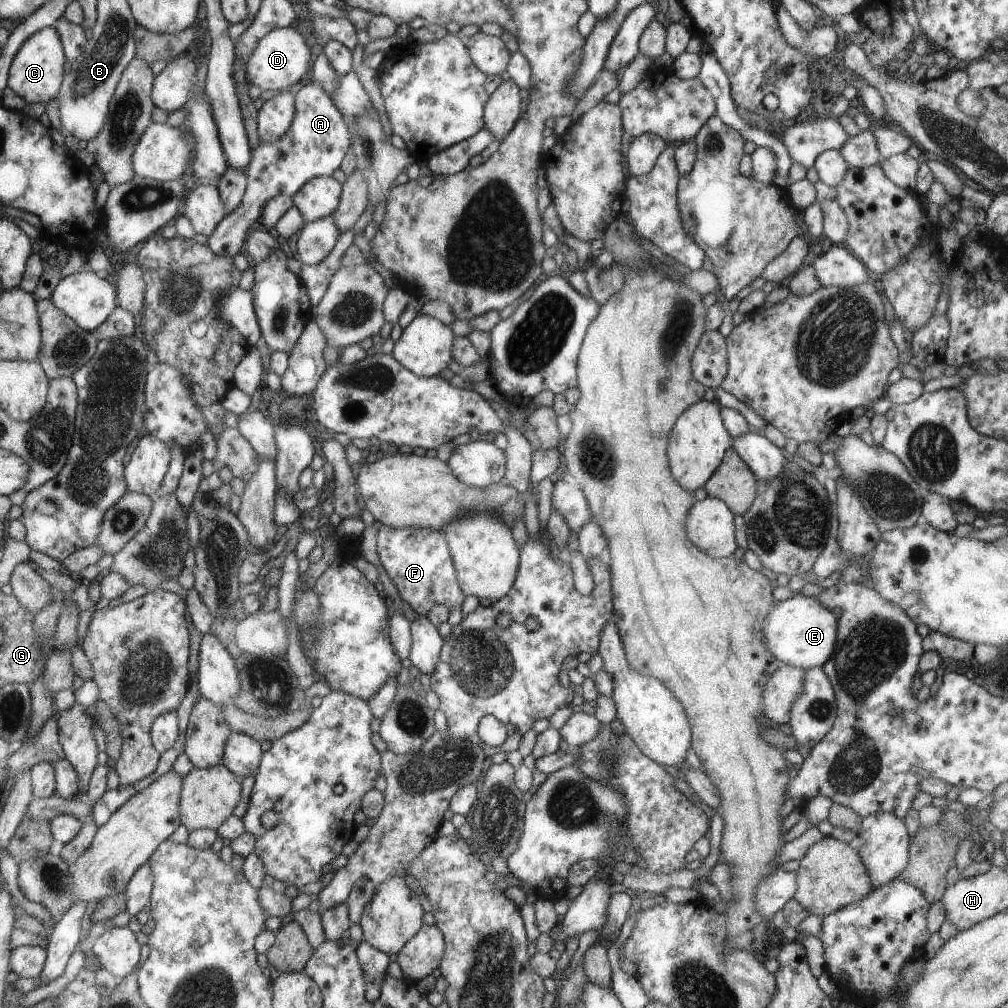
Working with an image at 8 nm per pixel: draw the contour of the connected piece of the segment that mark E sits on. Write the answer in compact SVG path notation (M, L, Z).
M797 594L793 598L778 601L767 617L765 634L767 649L783 664L811 669L829 662L838 643L839 618L832 609L824 607L818 599Z

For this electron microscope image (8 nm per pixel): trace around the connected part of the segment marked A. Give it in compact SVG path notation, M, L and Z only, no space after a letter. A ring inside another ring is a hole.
M314 80L300 85L296 95L296 116L293 124L276 143L260 143L252 149L250 162L245 168L247 187L242 202L221 220L207 245L223 257L244 252L244 244L254 228L266 203L279 194L293 196L310 179L330 176L341 166L353 141L344 114L324 88Z

